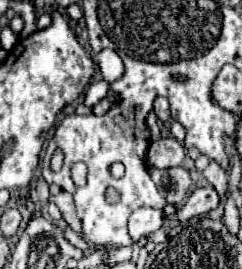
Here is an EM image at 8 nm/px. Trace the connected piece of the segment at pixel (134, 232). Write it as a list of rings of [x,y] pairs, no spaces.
[[[141,207],[129,217],[129,235],[133,241],[139,241],[143,235],[149,235],[157,231],[165,221],[163,209],[153,207]]]

